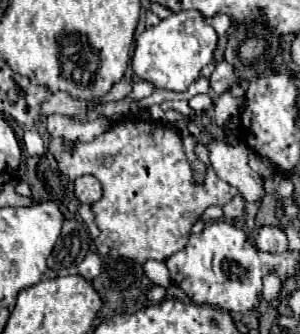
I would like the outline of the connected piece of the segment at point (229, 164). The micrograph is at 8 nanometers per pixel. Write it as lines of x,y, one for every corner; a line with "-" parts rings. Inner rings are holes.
213,141
207,149
211,153
209,157
211,157
211,165
213,165
215,173
223,175
223,179
229,185
237,187
247,203
257,203
265,197
263,179
251,167
247,167
249,149
245,145
231,147
231,145
-
215,165
223,165
225,173
219,173
221,169
217,169

